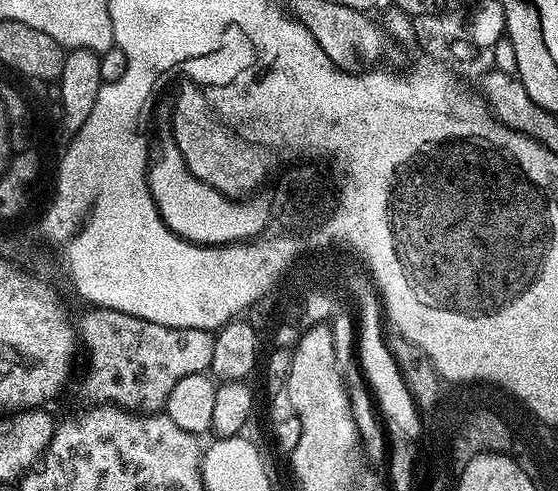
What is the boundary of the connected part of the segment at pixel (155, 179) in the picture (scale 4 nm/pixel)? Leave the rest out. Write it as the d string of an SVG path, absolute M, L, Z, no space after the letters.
M171 135L160 141L160 149L161 154L158 157L156 154L155 160L147 169L149 193L171 232L187 241L208 246L248 242L266 232L262 226L266 212L264 200L234 199L200 181L187 167L177 140Z

